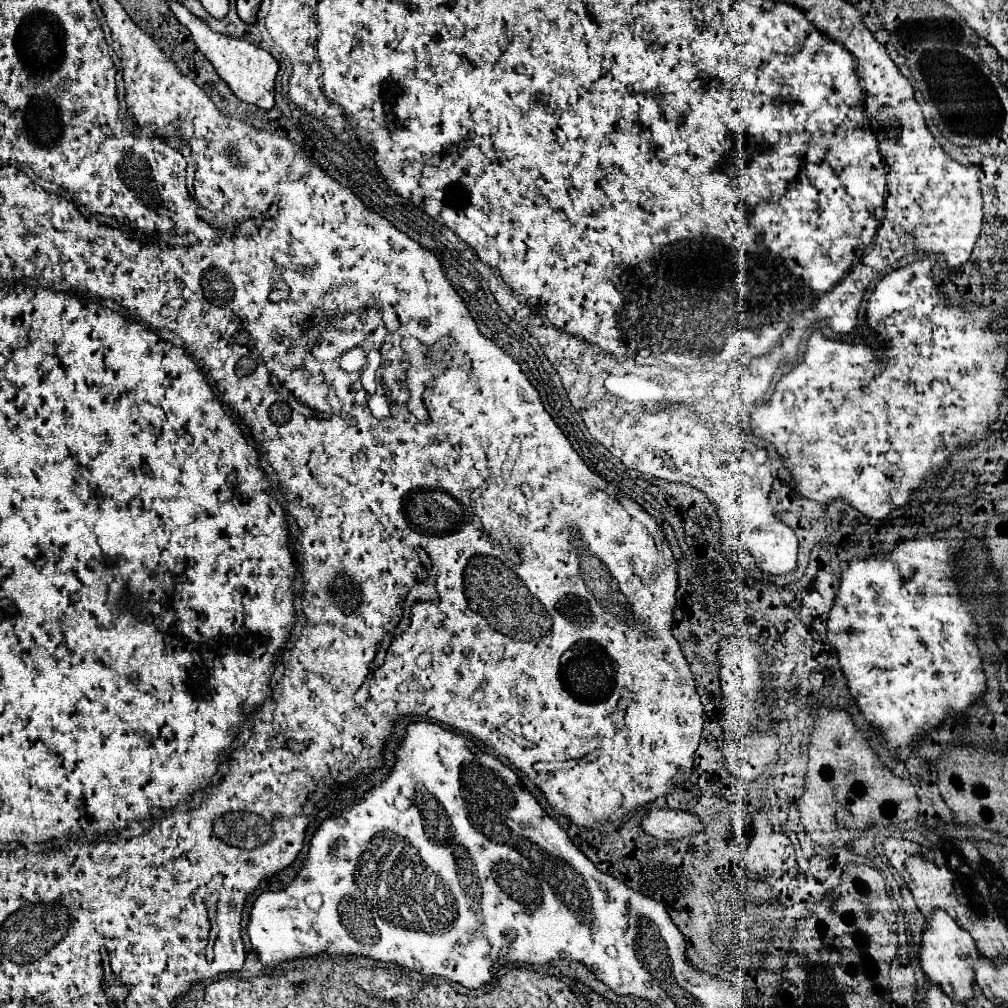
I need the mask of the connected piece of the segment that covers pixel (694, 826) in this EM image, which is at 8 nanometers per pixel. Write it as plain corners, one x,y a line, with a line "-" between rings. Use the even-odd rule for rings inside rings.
650,809
640,823
642,831
646,831
652,837
660,839
680,839
694,835
702,829
700,819
686,811
674,811
674,809

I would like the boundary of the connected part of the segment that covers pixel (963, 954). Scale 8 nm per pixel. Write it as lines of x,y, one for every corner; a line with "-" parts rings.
932,911
922,931
920,941
920,967
928,975
930,981
938,983
944,993
948,993
956,1003
964,1003
972,997
972,983
974,983
974,969
972,963
976,959
976,945
968,933
960,933
962,929
946,911

